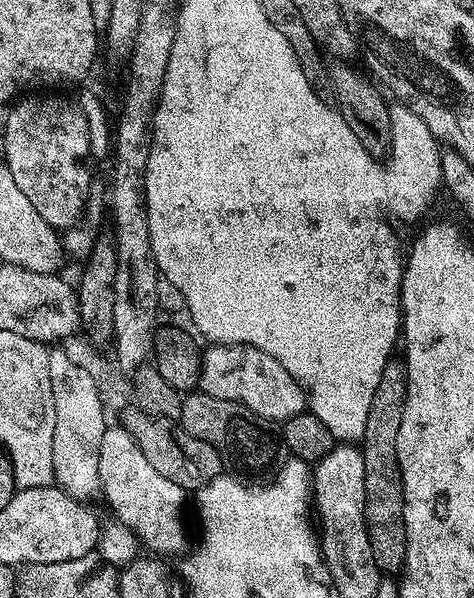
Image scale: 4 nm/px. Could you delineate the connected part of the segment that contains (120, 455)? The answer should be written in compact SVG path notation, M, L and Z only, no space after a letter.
M108 428L101 436L101 452L99 453L99 484L101 494L107 497L109 505L115 509L115 514L120 523L127 529L135 531L138 541L148 551L163 556L166 550L179 550L183 546L183 522L179 517L183 514L183 498L185 492L173 480L165 480L149 460L137 448L133 436L126 428Z

